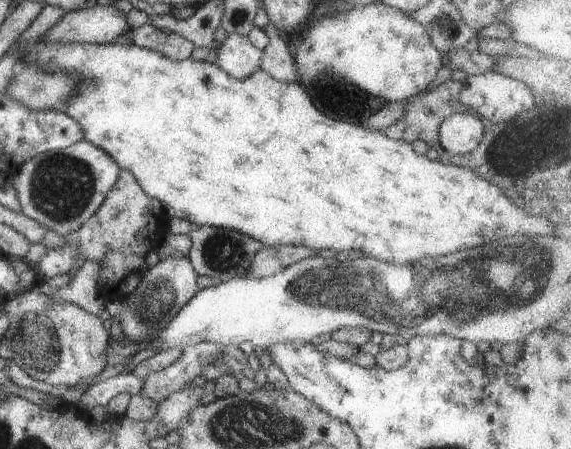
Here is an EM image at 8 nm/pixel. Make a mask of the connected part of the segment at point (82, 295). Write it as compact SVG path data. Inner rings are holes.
M85 261L69 285L57 289L49 296L53 301L69 301L87 313L98 315L103 311L105 303L105 299L98 294L99 271L101 267L97 261Z

